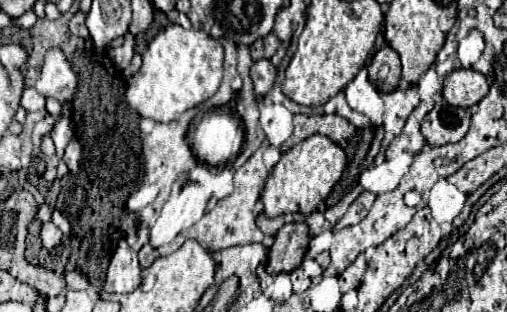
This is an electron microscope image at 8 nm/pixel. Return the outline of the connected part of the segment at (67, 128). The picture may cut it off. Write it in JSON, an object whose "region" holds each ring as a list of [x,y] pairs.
{"region":[[[60,116],[56,118],[52,130],[50,130],[50,138],[54,140],[56,146],[56,154],[62,156],[64,154],[68,142],[74,138],[74,128],[72,128],[72,120],[68,116]]]}

